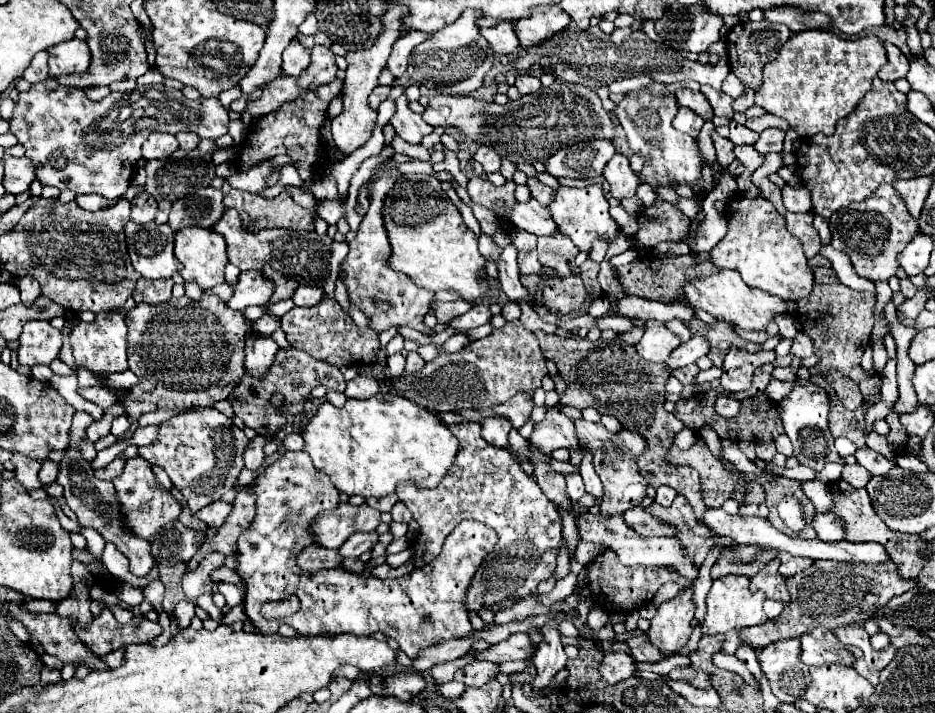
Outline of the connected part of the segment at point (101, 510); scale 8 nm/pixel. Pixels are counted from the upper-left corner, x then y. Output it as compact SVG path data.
M76 411L73 416L72 427L70 427L70 445L66 447L66 455L62 457L62 461L58 463L60 473L56 477L56 483L64 487L64 499L68 503L68 507L76 513L78 523L82 527L92 527L96 529L106 541L112 541L130 561L130 573L136 577L146 577L148 571L154 567L154 557L150 553L150 543L136 537L130 529L126 529L122 525L122 513L118 511L118 501L116 501L116 491L114 485L110 481L102 481L94 477L94 469L90 467L90 461L86 461L80 451L78 451L78 443L82 439L86 439L86 427L92 423L94 419L84 413L84 411Z

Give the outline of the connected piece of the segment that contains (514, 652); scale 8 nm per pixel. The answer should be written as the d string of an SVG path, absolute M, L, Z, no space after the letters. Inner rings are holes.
M516 633L510 635L506 641L492 645L486 651L476 651L476 649L468 649L464 655L472 655L476 659L482 661L492 661L492 663L504 663L504 661L526 661L530 657L534 657L534 647L530 643L530 637L526 633Z

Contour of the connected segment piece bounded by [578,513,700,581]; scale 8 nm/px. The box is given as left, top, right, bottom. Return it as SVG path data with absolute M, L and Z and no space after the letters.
M580 515L578 519L578 533L582 541L592 541L592 543L604 543L608 549L612 549L618 557L620 563L626 567L632 565L654 565L654 567L668 567L674 569L680 577L686 577L688 581L696 581L700 575L700 567L692 557L684 553L684 547L676 537L640 537L634 533L622 517L602 517L602 515Z

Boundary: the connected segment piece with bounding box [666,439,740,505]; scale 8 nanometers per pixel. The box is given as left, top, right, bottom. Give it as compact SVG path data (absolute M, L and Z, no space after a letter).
M702 439L696 441L686 451L672 445L670 451L666 453L666 459L672 465L690 465L692 469L700 473L702 495L704 495L706 505L724 503L726 499L730 499L730 493L740 479L740 475L734 475L724 469L724 465L712 455L712 451Z

